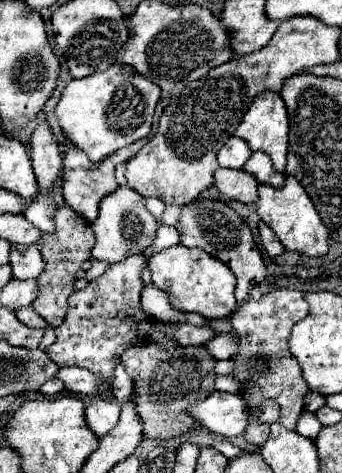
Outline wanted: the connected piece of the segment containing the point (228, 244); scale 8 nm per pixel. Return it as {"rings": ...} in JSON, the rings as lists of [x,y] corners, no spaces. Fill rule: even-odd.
{"rings":[[[198,199],[198,201],[182,207],[182,215],[180,215],[176,229],[180,231],[182,245],[200,247],[206,253],[224,261],[234,271],[234,275],[238,279],[238,285],[236,285],[236,299],[238,301],[244,301],[248,291],[266,277],[266,265],[264,265],[262,255],[252,239],[248,225],[224,203],[210,201],[210,199]]]}

